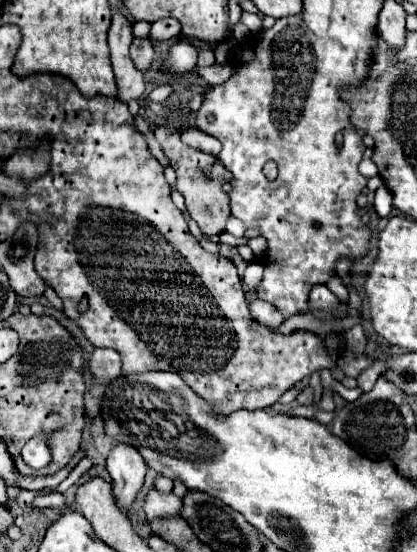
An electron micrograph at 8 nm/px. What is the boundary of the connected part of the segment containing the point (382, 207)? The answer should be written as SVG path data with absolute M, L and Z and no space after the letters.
M380 186L380 188L376 190L376 194L374 194L374 210L376 210L376 214L378 214L380 218L386 218L386 216L390 214L390 210L392 210L390 192L388 192L384 186Z

